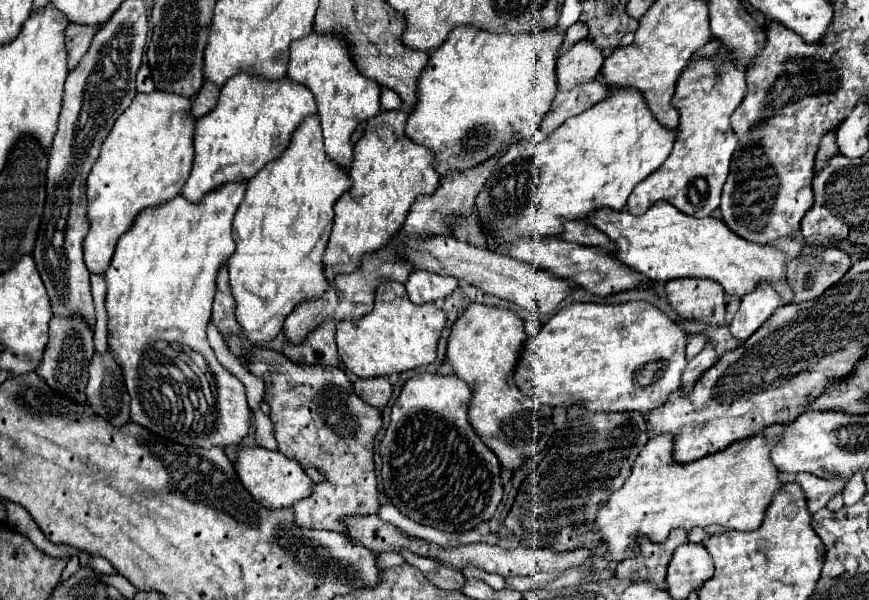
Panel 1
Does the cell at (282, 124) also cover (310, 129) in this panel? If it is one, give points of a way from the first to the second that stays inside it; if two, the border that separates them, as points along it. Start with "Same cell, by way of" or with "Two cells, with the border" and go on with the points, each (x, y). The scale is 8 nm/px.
Two cells, with the border (245, 184), (252, 177), (257, 176), (266, 165), (276, 162), (282, 156), (282, 153), (285, 153), (298, 125), (301, 125), (308, 117), (317, 114)

